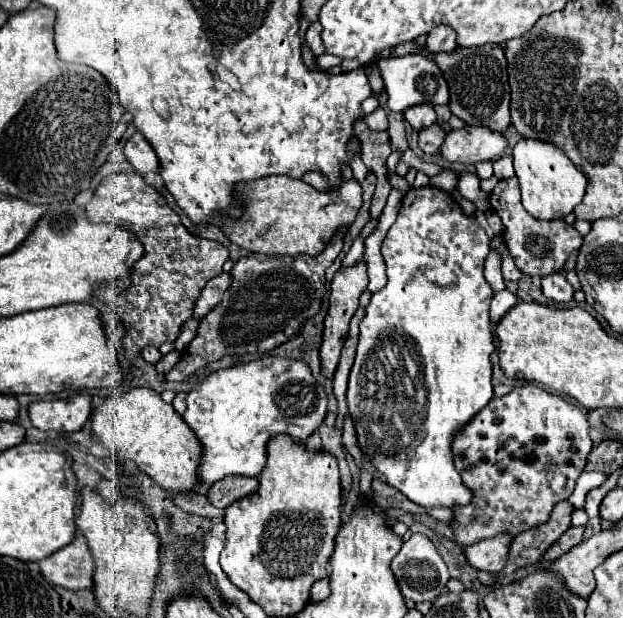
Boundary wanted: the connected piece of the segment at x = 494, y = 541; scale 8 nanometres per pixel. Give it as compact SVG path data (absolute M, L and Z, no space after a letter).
M495 536L487 540L479 540L473 546L465 548L465 556L469 566L485 572L501 572L505 568L507 556L509 556L509 546L513 538L511 536Z

